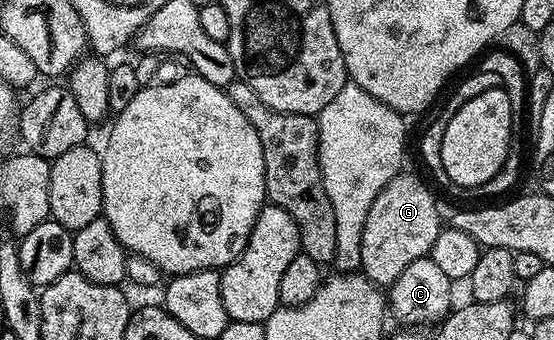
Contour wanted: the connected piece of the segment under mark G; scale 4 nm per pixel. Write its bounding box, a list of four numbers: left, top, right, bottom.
[360,175,442,289]

